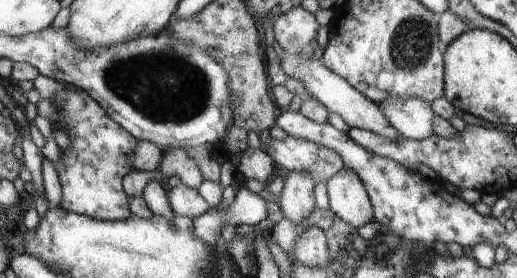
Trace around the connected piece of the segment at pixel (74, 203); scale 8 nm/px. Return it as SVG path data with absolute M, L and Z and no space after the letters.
M39 74L33 80L41 101L49 99L59 109L63 119L60 129L71 140L71 146L62 150L60 160L53 162L62 189L61 207L67 211L87 215L97 220L123 221L132 213L129 196L123 190L123 179L131 172L140 141L126 128L113 120L107 111L85 91L75 85Z

